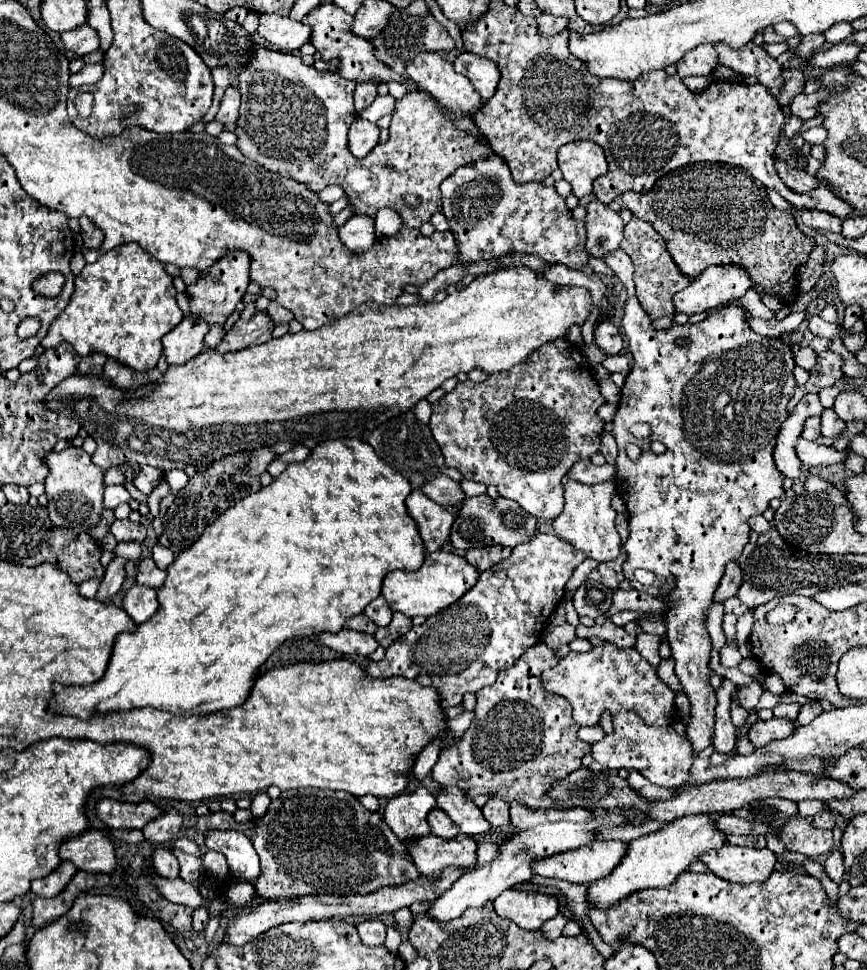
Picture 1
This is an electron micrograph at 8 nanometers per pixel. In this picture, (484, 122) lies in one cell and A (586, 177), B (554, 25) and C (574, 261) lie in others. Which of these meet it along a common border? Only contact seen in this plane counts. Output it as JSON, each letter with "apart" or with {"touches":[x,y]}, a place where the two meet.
{"A":{"touches":[576,141]},"B":{"touches":[547,34]},"C":{"touches":[511,172]}}

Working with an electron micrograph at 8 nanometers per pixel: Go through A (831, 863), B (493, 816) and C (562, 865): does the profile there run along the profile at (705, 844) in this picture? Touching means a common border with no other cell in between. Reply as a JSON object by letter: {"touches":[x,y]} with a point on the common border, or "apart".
{"A":"apart","B":"apart","C":{"touches":[613,868]}}

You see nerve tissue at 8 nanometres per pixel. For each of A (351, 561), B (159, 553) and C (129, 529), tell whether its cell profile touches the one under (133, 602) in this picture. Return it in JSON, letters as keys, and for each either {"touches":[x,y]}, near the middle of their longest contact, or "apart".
{"A":{"touches":[155,612]},"B":"apart","C":"apart"}

